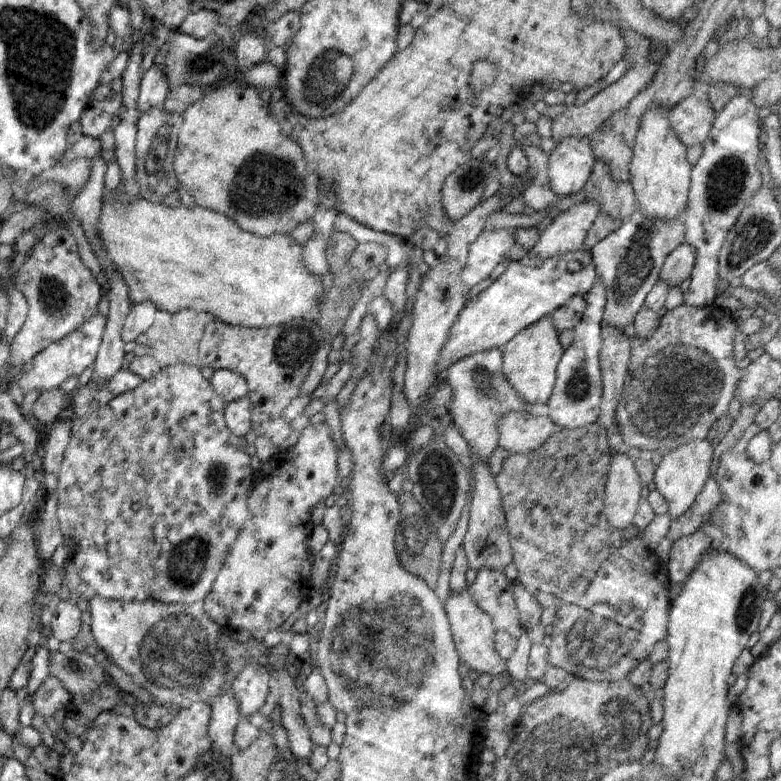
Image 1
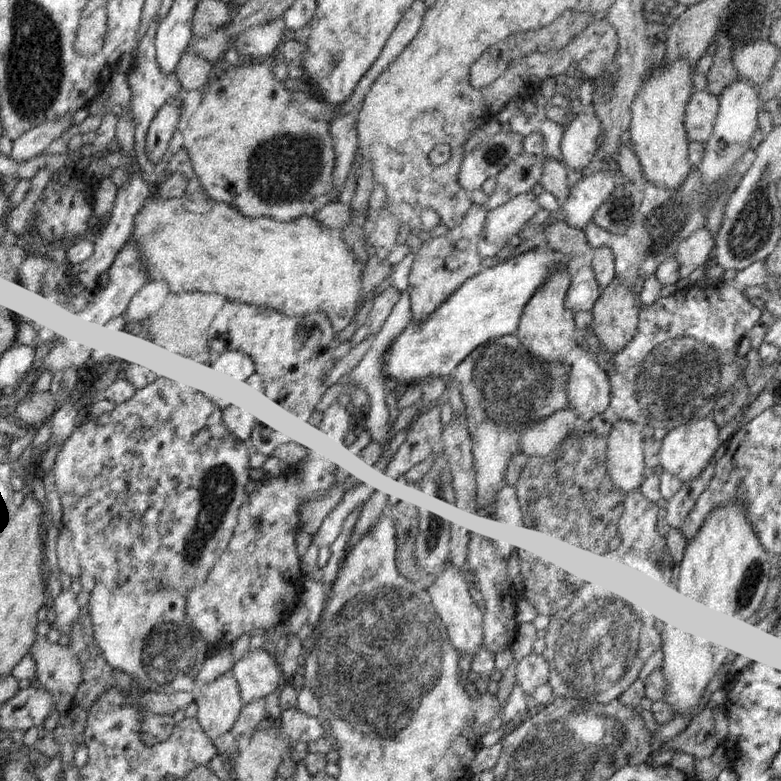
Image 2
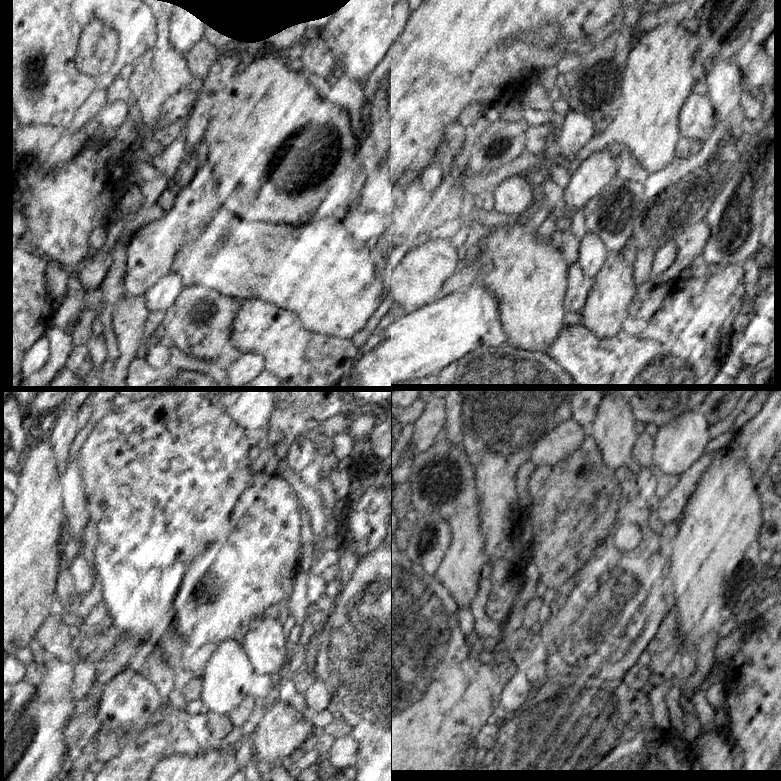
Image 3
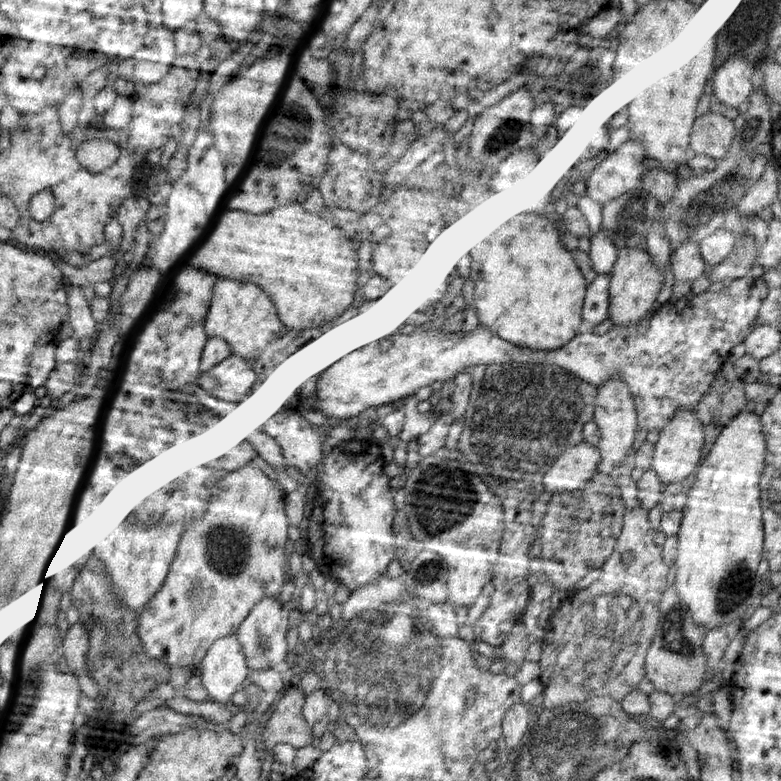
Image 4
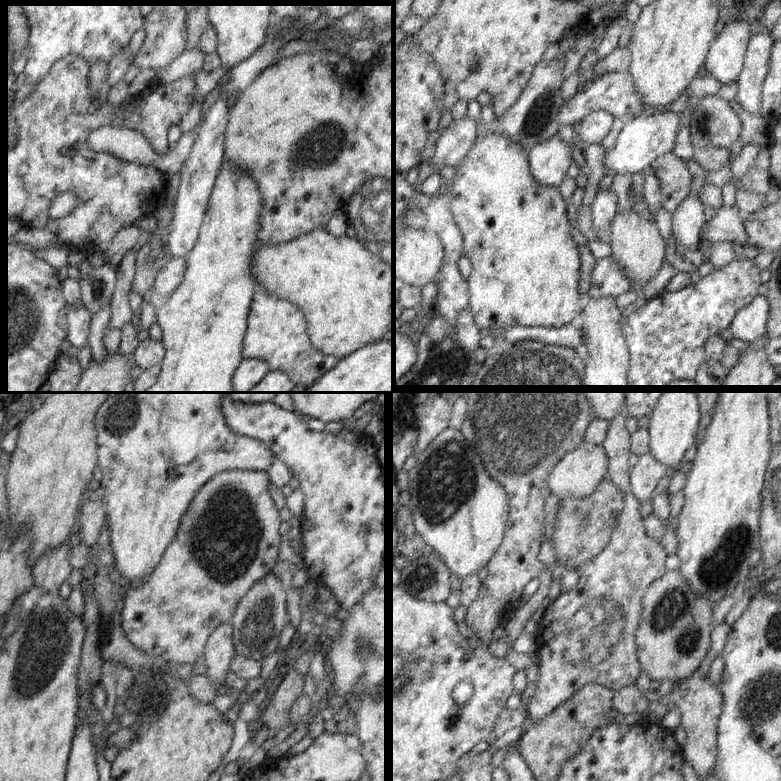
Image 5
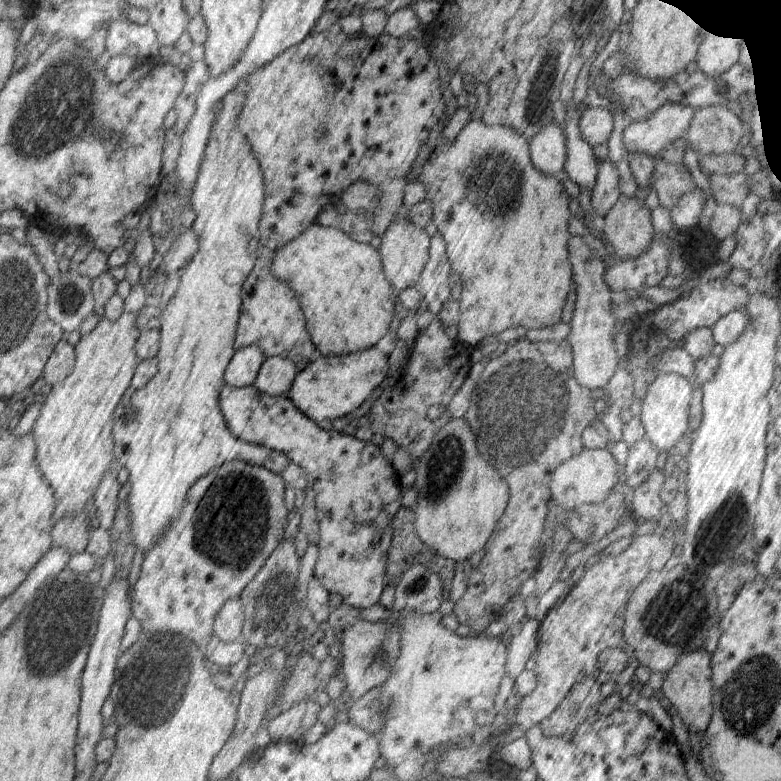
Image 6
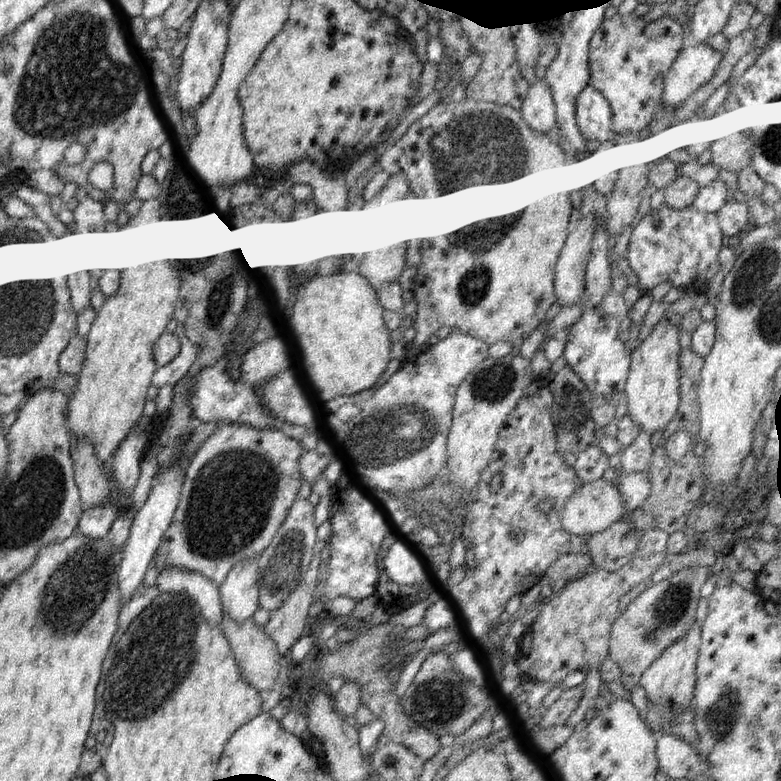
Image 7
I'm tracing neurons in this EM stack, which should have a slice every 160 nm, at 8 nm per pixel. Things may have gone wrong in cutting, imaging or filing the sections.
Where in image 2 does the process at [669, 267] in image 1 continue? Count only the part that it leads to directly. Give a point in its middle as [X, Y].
[694, 253]

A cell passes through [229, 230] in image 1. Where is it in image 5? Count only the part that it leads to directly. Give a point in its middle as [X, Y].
[345, 291]

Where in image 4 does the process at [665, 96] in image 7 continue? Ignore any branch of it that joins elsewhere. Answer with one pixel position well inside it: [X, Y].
[623, 171]

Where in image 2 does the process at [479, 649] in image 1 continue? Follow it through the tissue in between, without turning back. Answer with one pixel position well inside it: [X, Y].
[450, 594]

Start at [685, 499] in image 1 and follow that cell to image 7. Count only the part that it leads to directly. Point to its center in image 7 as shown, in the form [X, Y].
[653, 386]

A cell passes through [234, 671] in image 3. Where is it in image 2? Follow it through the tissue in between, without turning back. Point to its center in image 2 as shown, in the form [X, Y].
[219, 705]

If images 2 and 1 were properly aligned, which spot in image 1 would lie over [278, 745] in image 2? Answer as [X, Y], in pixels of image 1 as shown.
[284, 732]

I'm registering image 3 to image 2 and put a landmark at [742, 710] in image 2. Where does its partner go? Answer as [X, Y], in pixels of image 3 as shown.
[748, 687]

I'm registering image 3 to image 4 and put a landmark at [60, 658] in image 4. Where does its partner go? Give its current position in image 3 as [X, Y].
[71, 657]

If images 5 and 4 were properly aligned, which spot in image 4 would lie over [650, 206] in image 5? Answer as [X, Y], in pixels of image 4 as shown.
[651, 221]

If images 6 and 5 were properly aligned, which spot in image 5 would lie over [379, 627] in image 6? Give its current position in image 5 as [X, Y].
[372, 630]

